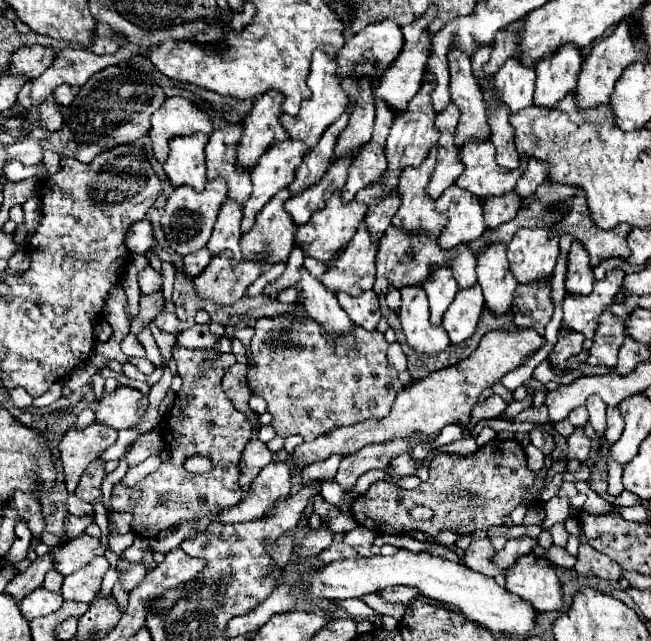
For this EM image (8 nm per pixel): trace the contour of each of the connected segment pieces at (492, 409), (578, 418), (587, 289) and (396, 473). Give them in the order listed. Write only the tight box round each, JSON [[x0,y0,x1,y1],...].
[[464,394,507,437],[568,405,588,427],[566,241,592,295],[386,453,416,479]]

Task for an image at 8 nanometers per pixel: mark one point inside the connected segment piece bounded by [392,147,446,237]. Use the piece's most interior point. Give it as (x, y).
(416, 213)

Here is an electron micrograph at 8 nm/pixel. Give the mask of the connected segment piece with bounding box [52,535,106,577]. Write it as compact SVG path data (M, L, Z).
M80 535L74 541L66 541L62 547L54 549L54 569L66 577L74 571L78 571L80 567L88 565L94 557L104 555L106 549L102 547L102 543L94 537L88 535Z

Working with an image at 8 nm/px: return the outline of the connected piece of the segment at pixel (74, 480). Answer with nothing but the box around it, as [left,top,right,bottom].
[58,423,118,493]

